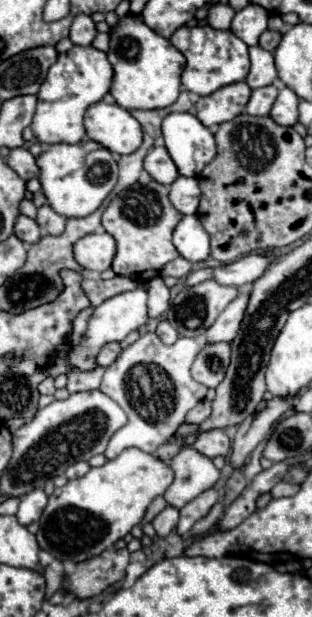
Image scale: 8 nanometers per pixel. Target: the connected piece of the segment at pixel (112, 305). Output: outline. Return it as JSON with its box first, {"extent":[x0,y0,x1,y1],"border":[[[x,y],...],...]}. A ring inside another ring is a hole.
{"extent":[46,284,148,376],"border":[[[140,284],[136,290],[128,290],[128,292],[122,292],[122,294],[116,294],[108,300],[104,300],[90,316],[88,320],[88,328],[86,332],[82,334],[80,342],[76,346],[72,346],[66,356],[54,356],[48,366],[46,366],[46,372],[48,376],[60,376],[60,374],[68,374],[68,370],[76,368],[76,370],[82,370],[82,372],[88,372],[88,370],[96,370],[98,364],[96,364],[96,356],[100,352],[100,348],[108,342],[116,342],[116,340],[124,340],[132,330],[138,330],[140,326],[146,324],[148,320],[148,314],[146,314],[146,298],[148,298],[148,292],[146,288]]]}

